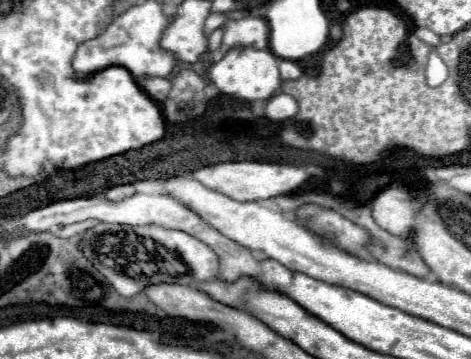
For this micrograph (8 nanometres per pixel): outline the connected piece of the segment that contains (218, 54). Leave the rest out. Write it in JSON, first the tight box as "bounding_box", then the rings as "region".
{"bounding_box":[210,16,268,62],"region":[[[244,16],[240,20],[228,20],[224,26],[224,38],[222,44],[216,52],[210,52],[210,58],[214,62],[218,62],[228,50],[232,48],[244,48],[244,46],[252,46],[252,48],[268,48],[268,24],[264,18],[256,18],[256,16]]]}

